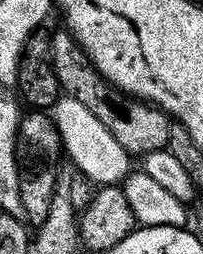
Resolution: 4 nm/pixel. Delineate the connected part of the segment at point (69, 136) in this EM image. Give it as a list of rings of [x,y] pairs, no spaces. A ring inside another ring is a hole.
[[[73,97],[59,98],[52,108],[52,118],[65,158],[70,158],[75,163],[73,166],[90,177],[91,181],[97,185],[118,185],[131,174],[132,156],[124,150],[120,141],[116,141],[116,137],[112,137],[112,133],[108,133],[104,121],[100,121],[100,117],[96,117],[88,105]]]

